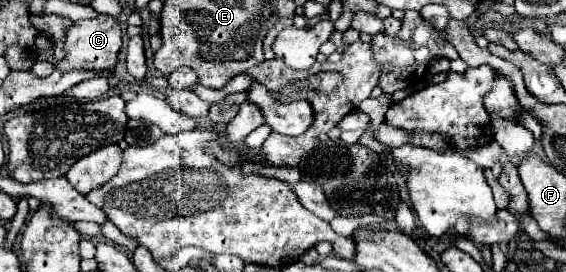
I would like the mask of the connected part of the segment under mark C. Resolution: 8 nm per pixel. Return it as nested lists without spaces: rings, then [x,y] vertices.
[[[114,16],[78,20],[78,46],[64,46],[60,70],[112,70],[122,46],[122,28]]]

